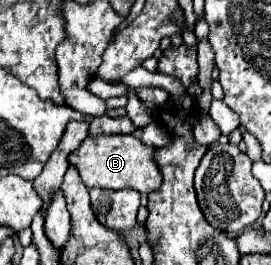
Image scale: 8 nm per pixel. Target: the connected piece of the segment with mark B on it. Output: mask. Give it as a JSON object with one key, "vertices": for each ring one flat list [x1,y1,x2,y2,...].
{"vertices":[[103,135,103,137,87,137,79,149,75,149,69,157,69,165,75,167,87,185,87,189,93,187,105,187,105,189,135,189,143,195,149,195,151,191,157,191,163,177,159,173,159,167,153,163,153,147,145,147,135,135]]}

